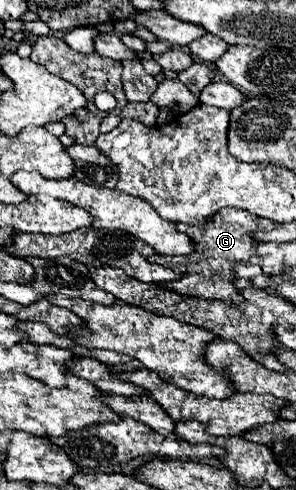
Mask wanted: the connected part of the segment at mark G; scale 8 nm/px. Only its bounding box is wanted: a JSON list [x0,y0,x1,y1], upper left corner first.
[148,208,276,302]

